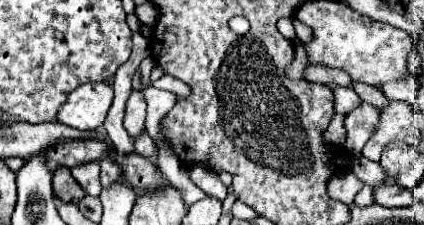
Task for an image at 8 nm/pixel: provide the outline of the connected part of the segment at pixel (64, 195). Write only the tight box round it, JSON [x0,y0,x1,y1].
[53,167,85,203]

